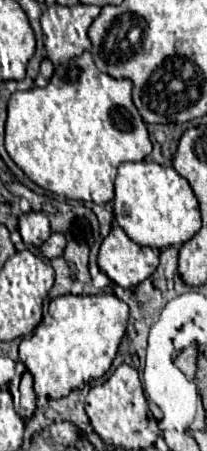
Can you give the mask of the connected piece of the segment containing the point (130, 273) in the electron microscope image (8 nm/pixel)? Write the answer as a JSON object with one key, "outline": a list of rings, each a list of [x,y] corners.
{"outline":[[[115,222],[99,248],[97,264],[115,284],[133,288],[155,272],[159,254],[149,246],[135,244]]]}

